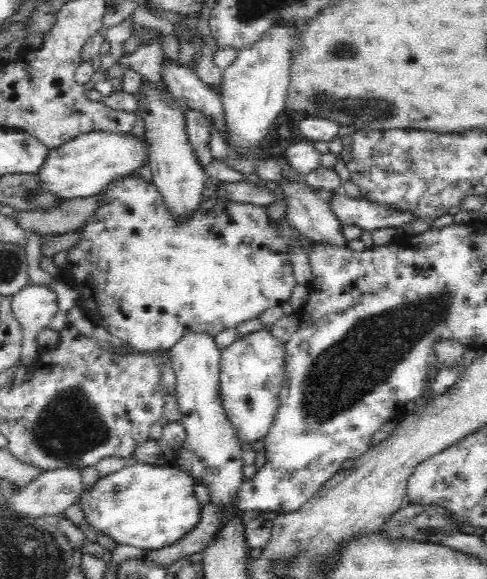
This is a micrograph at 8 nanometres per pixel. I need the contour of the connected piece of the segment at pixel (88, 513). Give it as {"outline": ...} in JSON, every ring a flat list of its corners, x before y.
{"outline":[[170,461,167,465,128,463,122,469,99,477,92,488,82,494,79,502,87,524,98,533,103,533,116,544,128,544,146,551,160,550,177,543,199,522,201,507,194,496,194,477]]}

